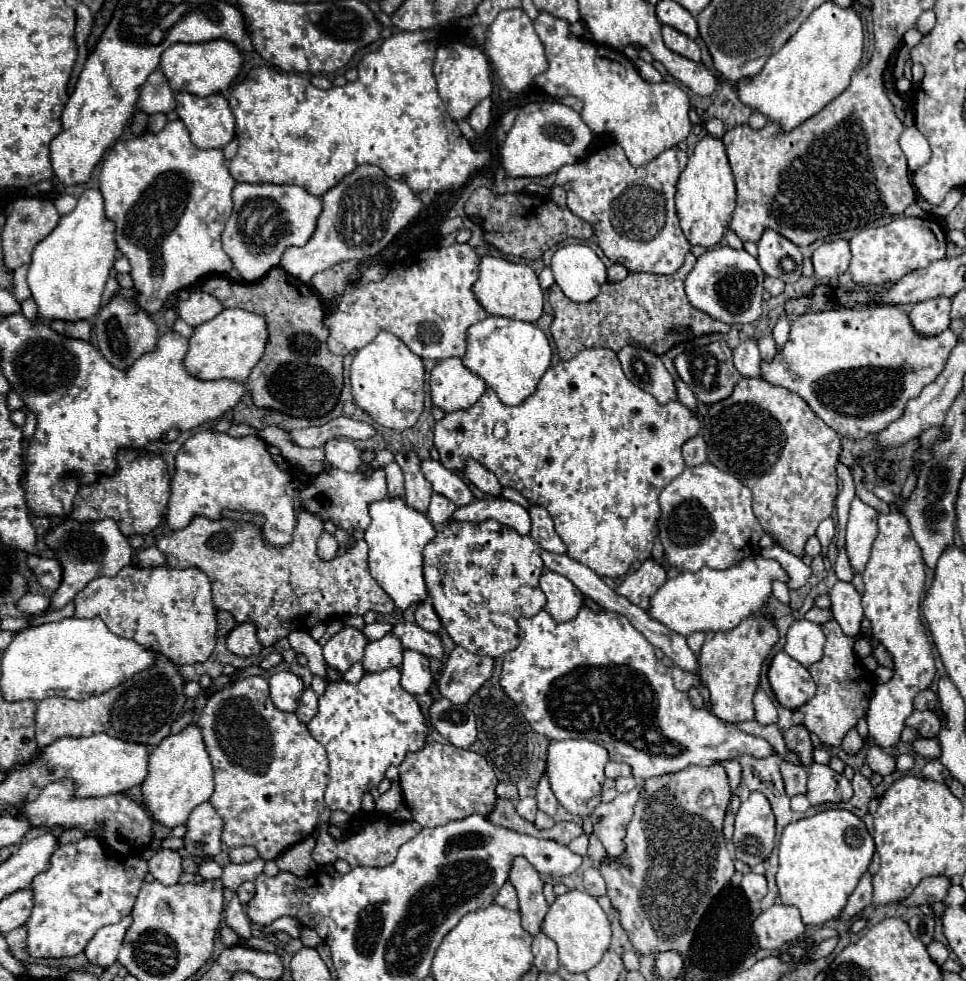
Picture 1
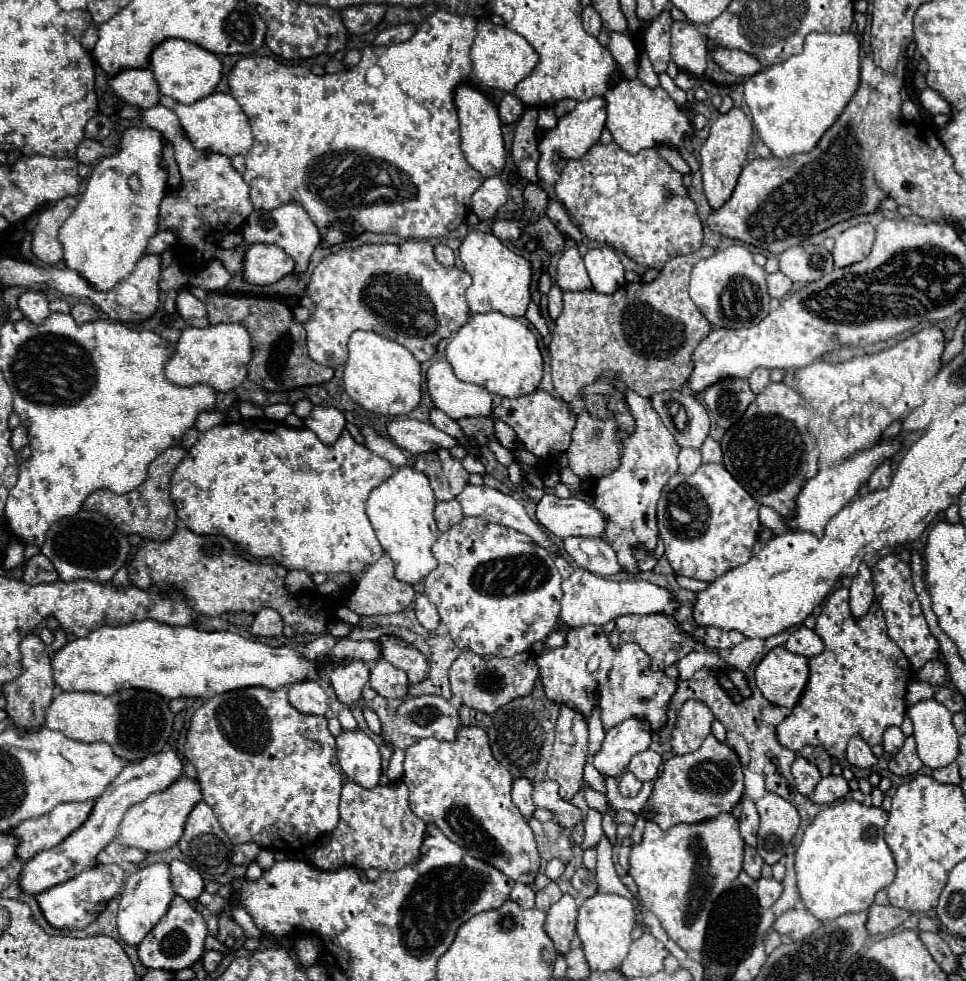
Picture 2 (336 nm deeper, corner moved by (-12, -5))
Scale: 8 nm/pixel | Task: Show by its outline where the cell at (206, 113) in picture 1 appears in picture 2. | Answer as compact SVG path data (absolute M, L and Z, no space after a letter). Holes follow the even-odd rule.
M213 92L193 104L179 104L177 100L173 100L169 96L159 96L159 104L173 110L179 116L181 126L183 126L189 142L199 152L223 154L223 156L231 158L237 154L247 154L249 148L253 146L253 134L251 134L249 120L231 94Z

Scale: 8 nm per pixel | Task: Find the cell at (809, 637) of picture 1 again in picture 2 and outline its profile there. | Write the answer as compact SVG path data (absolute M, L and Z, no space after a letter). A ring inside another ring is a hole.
M801 626L799 630L795 630L789 636L789 640L785 642L785 648L789 652L793 652L793 654L801 654L805 658L811 658L815 654L821 654L823 648L825 648L825 644L823 644L823 640L813 630Z

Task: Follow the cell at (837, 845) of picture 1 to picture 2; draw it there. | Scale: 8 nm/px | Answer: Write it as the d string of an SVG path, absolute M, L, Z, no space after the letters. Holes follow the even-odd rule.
M840 800L828 805L824 805L823 810L815 816L815 820L807 826L807 830L801 834L801 838L797 838L797 832L790 845L786 848L785 854L781 856L779 862L775 864L768 864L771 867L780 863L785 867L785 874L787 874L787 862L791 862L791 868L795 872L795 882L797 882L797 890L799 890L799 900L795 902L795 906L791 910L809 910L813 916L817 916L819 920L835 920L837 916L843 916L843 914L849 914L849 912L865 912L869 910L869 906L873 904L875 900L875 894L883 888L887 888L893 880L895 880L895 860L893 860L893 854L883 838L883 826L887 822L887 812L883 808L877 808L877 806L863 806L861 802L855 802L855 800Z

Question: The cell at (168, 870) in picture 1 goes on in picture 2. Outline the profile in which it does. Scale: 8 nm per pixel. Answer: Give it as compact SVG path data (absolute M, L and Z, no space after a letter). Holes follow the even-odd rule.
M181 860L171 862L171 884L173 884L175 894L189 900L189 902L197 900L203 892L201 874Z

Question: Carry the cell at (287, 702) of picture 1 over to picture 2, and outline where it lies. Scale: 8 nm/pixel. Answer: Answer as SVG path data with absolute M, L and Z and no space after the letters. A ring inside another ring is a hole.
M315 680L291 684L289 702L303 714L325 714L329 708L327 692Z

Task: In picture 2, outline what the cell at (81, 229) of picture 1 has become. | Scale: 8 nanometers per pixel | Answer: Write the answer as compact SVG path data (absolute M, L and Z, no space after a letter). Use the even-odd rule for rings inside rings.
M129 126L121 134L121 142L117 144L117 154L105 156L99 160L99 164L93 168L87 188L81 194L81 200L77 208L71 212L71 216L65 220L65 224L59 230L59 242L63 244L65 262L67 268L77 270L95 290L111 290L119 280L129 276L133 272L137 260L145 254L147 242L155 232L159 230L157 216L159 216L159 204L163 196L167 194L167 170L161 166L163 160L163 134L149 126ZM131 176L137 176L141 182L141 190L135 192L129 188L127 180Z

